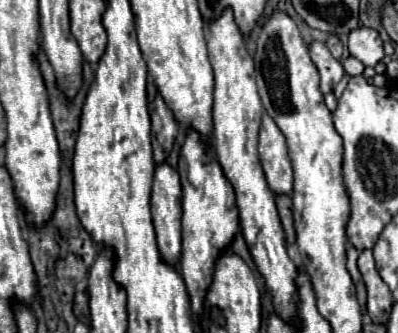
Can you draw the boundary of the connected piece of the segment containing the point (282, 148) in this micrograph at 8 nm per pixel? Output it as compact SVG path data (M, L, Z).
M263 116L261 130L259 130L259 156L261 164L269 182L269 188L275 194L287 194L293 192L293 170L291 160L287 154L285 136L277 128L271 116Z

